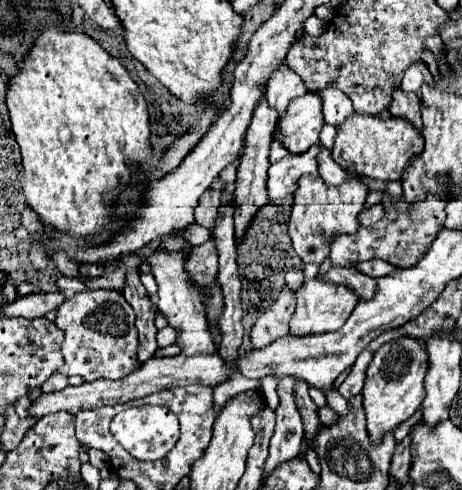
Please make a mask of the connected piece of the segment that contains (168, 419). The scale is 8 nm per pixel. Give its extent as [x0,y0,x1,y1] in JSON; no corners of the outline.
[111,405,179,461]

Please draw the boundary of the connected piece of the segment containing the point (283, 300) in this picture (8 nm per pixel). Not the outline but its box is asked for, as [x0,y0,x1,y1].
[251,285,295,347]

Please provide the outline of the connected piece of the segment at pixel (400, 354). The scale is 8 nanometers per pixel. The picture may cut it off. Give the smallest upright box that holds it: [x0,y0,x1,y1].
[363,337,427,443]

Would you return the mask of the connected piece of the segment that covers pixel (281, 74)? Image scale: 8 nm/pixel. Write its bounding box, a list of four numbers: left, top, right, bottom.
[267,61,307,115]

